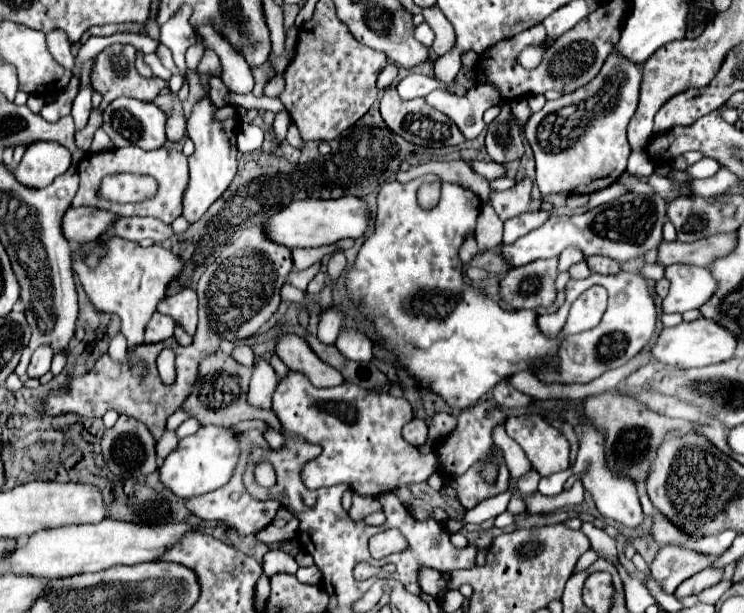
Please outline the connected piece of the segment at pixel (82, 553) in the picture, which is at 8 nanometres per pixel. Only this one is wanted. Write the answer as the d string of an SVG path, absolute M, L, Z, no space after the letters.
M104 519L96 525L66 525L48 531L36 531L36 535L30 535L26 541L18 541L4 561L8 563L8 571L14 575L32 575L50 581L58 577L102 571L112 565L138 565L156 561L156 555L168 551L188 529L188 523L134 525L114 519Z

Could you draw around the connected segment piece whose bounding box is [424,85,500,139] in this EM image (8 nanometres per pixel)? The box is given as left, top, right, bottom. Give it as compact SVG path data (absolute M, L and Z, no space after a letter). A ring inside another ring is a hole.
M486 85L470 87L470 91L464 97L456 97L444 89L436 89L428 93L424 99L430 107L436 107L444 115L448 115L466 139L476 139L482 133L482 129L486 127L482 121L484 111L500 103L496 87Z

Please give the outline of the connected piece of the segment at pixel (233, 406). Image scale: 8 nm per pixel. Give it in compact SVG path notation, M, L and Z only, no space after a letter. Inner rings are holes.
M220 349L202 361L200 365L200 377L190 393L190 397L184 401L182 409L186 409L192 417L196 417L202 425L220 425L220 427L232 427L238 421L244 419L260 419L270 423L276 431L280 431L280 421L272 411L262 411L246 401L250 383L250 369L236 363L232 357L224 355Z

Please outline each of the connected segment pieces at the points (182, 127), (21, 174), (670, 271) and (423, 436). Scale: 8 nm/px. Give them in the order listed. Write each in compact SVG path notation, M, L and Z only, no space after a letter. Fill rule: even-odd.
M180 115L168 117L166 123L166 135L170 141L182 141L186 137L186 119Z
M32 143L26 149L14 175L26 187L48 187L58 175L66 173L72 165L72 155L60 143Z
M670 265L664 269L664 279L670 281L670 291L662 301L662 313L700 309L700 303L716 291L716 281L706 267Z
M412 419L404 429L402 429L402 437L406 443L420 447L426 443L428 439L428 423L424 419Z

